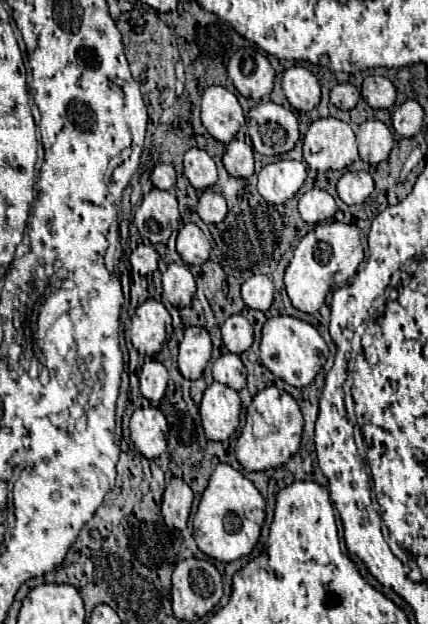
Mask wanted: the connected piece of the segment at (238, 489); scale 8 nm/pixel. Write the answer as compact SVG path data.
M219 463L207 483L207 489L201 495L199 509L195 515L195 541L199 549L219 561L235 561L243 555L249 555L261 535L265 521L265 501L257 487L235 471L229 463Z

